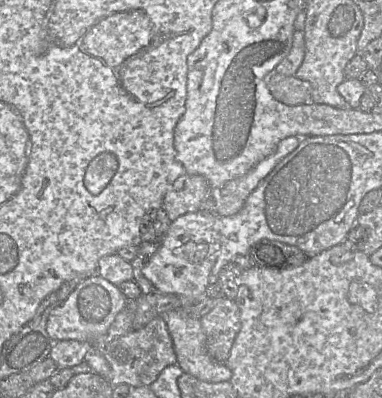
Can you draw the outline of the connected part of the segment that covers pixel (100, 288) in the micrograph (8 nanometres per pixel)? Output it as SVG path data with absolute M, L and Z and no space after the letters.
M99 274L83 279L66 300L53 309L48 317L46 331L54 342L77 340L91 345L84 361L93 372L110 379L110 365L104 357L105 335L118 313L128 306L129 301L120 289Z

